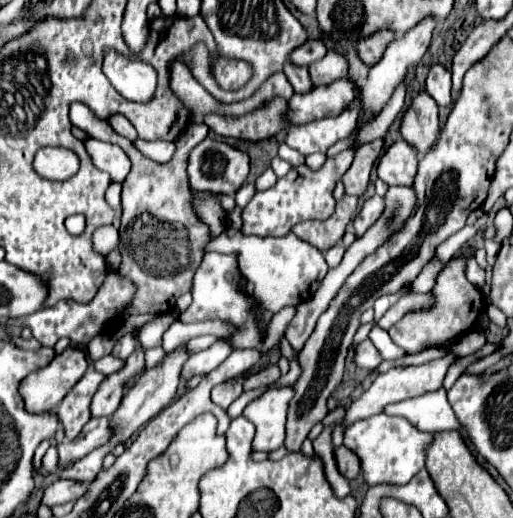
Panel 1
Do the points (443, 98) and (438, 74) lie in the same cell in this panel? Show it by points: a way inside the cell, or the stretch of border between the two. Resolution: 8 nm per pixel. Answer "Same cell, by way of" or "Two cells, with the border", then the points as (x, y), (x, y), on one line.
Same cell, by way of (444, 86)

